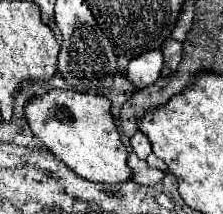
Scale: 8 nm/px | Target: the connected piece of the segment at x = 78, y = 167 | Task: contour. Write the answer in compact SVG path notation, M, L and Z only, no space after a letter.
M51 89L45 95L35 95L25 105L25 119L33 135L59 157L71 171L93 183L123 183L131 177L127 167L127 149L119 139L113 123L109 99L101 95L79 93L73 89Z

